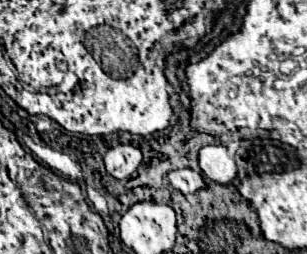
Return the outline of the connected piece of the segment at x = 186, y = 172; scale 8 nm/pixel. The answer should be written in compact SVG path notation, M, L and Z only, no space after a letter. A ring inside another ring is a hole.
M191 168L173 170L173 172L169 172L169 178L171 178L171 186L183 194L193 194L197 190L207 188L201 174ZM175 178L177 178L177 182L175 182Z

